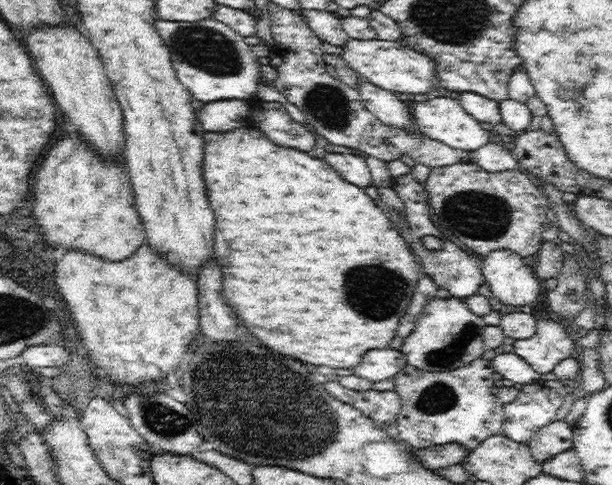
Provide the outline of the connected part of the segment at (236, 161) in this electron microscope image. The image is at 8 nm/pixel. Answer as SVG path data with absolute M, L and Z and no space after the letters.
M235 129L227 133L205 133L205 161L203 161L203 179L207 185L207 197L211 209L215 213L215 259L219 261L223 275L225 275L225 295L235 307L237 315L243 319L247 329L259 337L261 343L269 345L271 349L291 355L303 363L313 365L329 365L329 367L357 367L363 359L363 353L369 349L383 349L389 347L399 321L409 309L411 297L417 291L421 266L417 265L415 255L411 253L409 245L399 235L399 229L385 217L385 213L375 205L375 201L357 185L347 183L331 165L323 159L315 159L309 153L299 149L289 149L281 145L273 145L259 129Z

